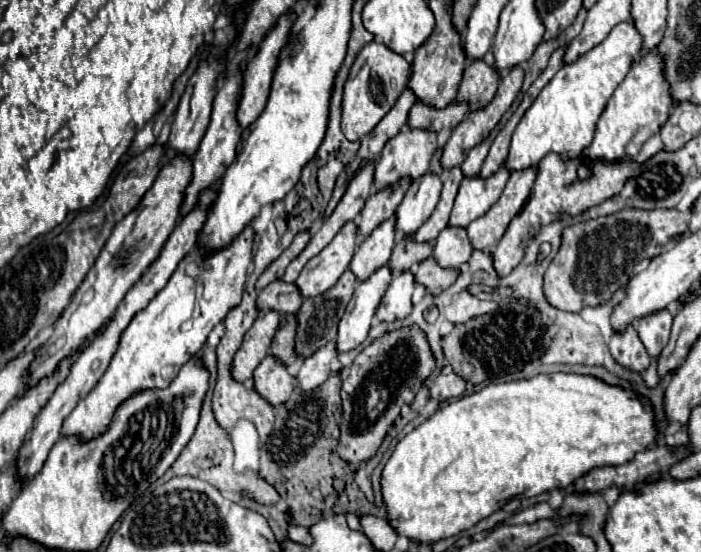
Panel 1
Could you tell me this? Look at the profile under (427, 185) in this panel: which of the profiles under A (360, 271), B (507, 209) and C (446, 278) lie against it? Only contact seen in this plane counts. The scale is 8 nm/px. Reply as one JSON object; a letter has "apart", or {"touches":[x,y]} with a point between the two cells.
{"A":{"touches":[395,224]},"B":"apart","C":"apart"}

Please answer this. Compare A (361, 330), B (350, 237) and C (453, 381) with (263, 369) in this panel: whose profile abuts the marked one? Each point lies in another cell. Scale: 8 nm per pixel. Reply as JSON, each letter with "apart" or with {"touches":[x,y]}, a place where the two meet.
{"A":"apart","B":"apart","C":"apart"}

